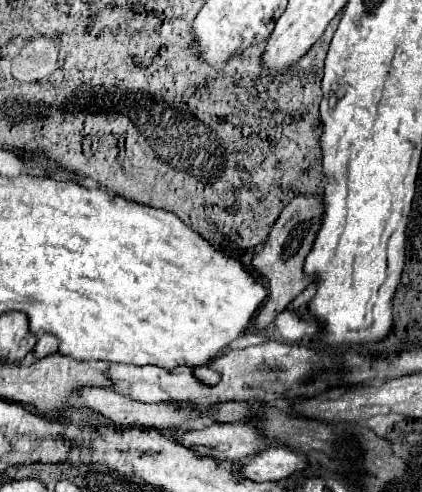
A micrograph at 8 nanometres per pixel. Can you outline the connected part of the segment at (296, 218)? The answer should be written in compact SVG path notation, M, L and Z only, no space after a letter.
M299 195L295 197L279 215L275 229L271 229L269 239L265 241L263 249L253 257L253 269L263 275L263 279L269 285L269 297L263 303L263 309L259 309L257 315L257 331L263 331L287 305L307 287L315 281L313 275L307 275L303 271L303 263L307 253L313 247L313 241L317 237L319 225L323 221L323 199L321 195Z

